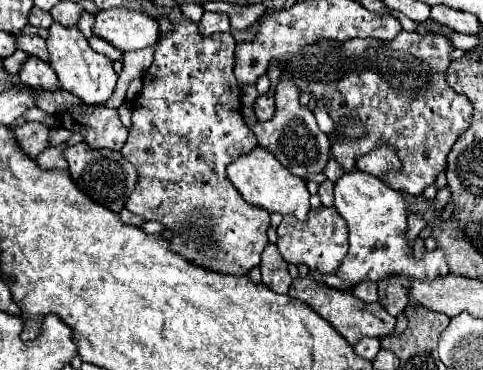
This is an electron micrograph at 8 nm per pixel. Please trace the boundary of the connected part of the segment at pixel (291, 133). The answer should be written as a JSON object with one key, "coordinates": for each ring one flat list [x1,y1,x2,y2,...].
{"coordinates":[[282,72,280,82,276,86,276,114,268,122,257,121,250,124,250,130,256,134,258,144,266,150,270,150,286,168,290,168,296,176,306,178,308,174,322,172,330,158,330,138,318,128,314,114,310,108,304,108,302,104,296,104,296,98,300,96,300,90,296,88,292,76,288,72]]}

